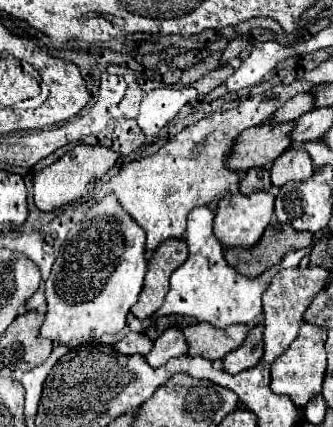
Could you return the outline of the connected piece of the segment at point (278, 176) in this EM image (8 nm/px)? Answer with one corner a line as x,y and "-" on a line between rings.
303,148
285,150
271,166
273,186
281,186
289,180
307,180
313,174
313,164

